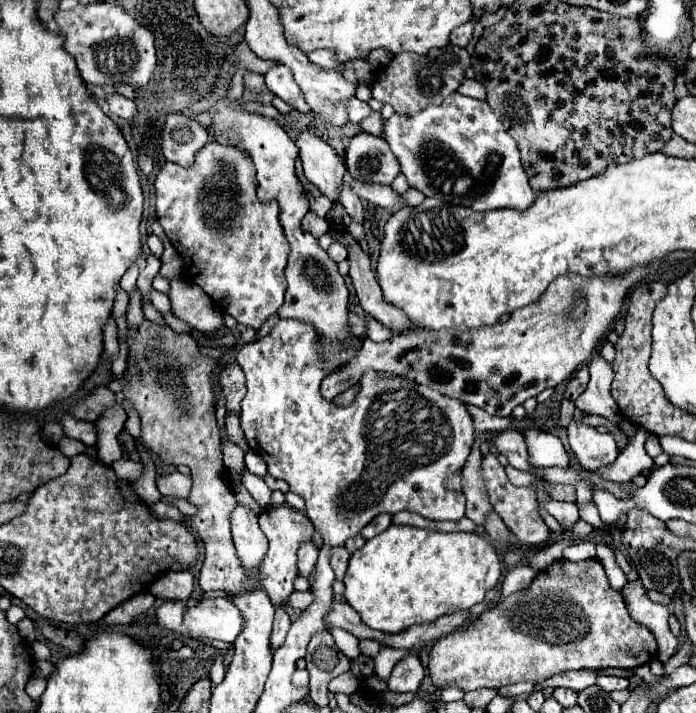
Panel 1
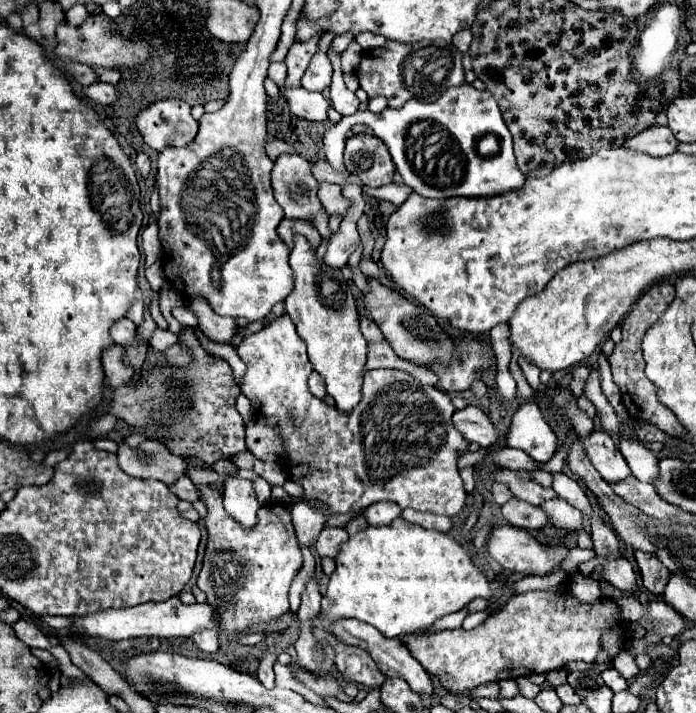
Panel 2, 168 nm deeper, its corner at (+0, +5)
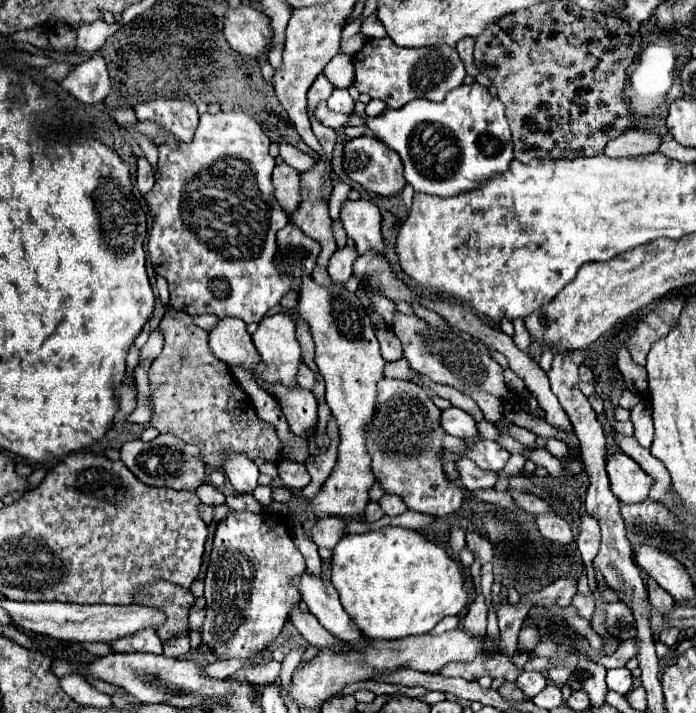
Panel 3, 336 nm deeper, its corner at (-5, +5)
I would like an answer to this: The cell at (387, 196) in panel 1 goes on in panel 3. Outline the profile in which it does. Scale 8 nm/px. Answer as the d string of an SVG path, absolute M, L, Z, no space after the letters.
M279 143L279 155L283 157L283 161L285 161L287 165L291 165L291 167L297 169L297 171L309 169L309 167L315 163L309 155L305 155L303 151L295 149L295 147L289 145L289 143Z

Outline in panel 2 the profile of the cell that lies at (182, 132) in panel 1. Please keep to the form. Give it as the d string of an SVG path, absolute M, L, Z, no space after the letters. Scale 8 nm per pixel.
M176 99L156 101L136 117L144 141L156 149L186 147L198 133L198 121L190 115L190 105Z

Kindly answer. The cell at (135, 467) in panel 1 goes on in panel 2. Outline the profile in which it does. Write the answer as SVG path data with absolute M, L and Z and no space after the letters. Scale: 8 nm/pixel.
M146 439L136 449L120 445L118 449L120 469L130 477L158 479L170 485L174 479L186 473L186 463L182 457L168 451L168 447L158 439Z

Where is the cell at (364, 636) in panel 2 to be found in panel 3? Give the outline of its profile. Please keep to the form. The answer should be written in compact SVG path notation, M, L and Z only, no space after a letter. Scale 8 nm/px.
M303 571L291 579L291 585L297 587L301 599L307 603L309 611L319 619L319 623L341 641L359 641L365 639L361 633L355 633L345 611L341 611L341 601L337 589L331 581L323 581L321 575Z

